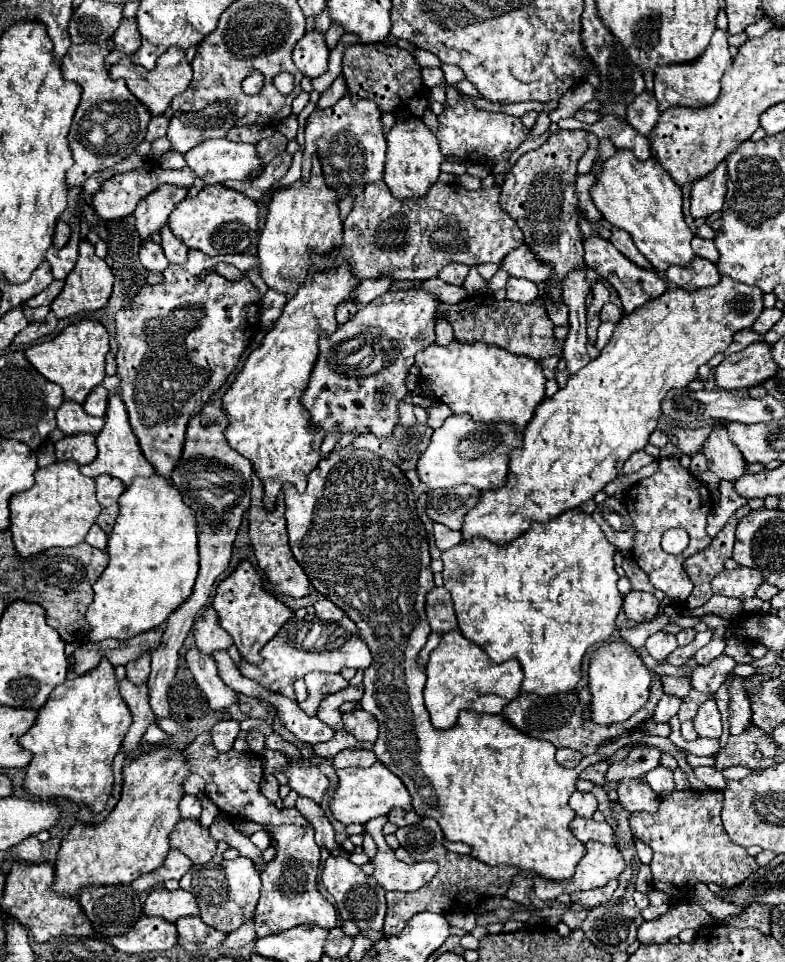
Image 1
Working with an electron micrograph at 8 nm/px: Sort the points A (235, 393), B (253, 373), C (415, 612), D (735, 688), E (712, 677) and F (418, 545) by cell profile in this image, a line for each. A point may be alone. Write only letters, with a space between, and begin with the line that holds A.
A B
C F
D
E

